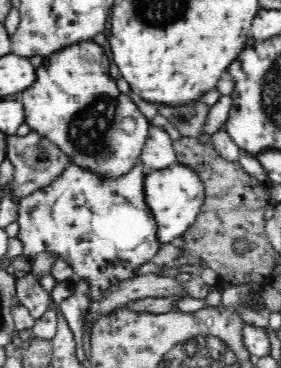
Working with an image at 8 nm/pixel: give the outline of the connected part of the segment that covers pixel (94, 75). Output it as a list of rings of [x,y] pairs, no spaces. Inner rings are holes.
[[[94,41],[79,42],[46,57],[42,66],[37,68],[37,82],[22,92],[20,97],[24,106],[24,122],[32,132],[49,140],[63,154],[69,156],[68,160],[75,166],[94,174],[100,182],[119,180],[139,165],[140,154],[149,137],[151,126],[131,95],[123,94],[117,89],[116,80],[109,73],[109,64],[109,58],[101,45]],[[124,116],[135,120],[137,125],[133,134],[121,128],[119,120]]]

